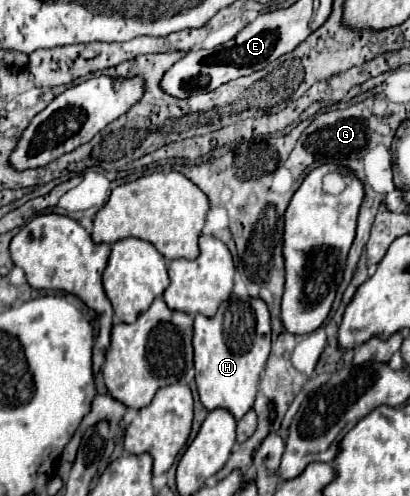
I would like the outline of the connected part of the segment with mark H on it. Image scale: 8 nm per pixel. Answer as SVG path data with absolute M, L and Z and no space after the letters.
M229 299L221 303L213 319L195 317L195 381L207 411L227 409L237 421L253 407L259 373L263 371L271 347L271 317L261 299Z

